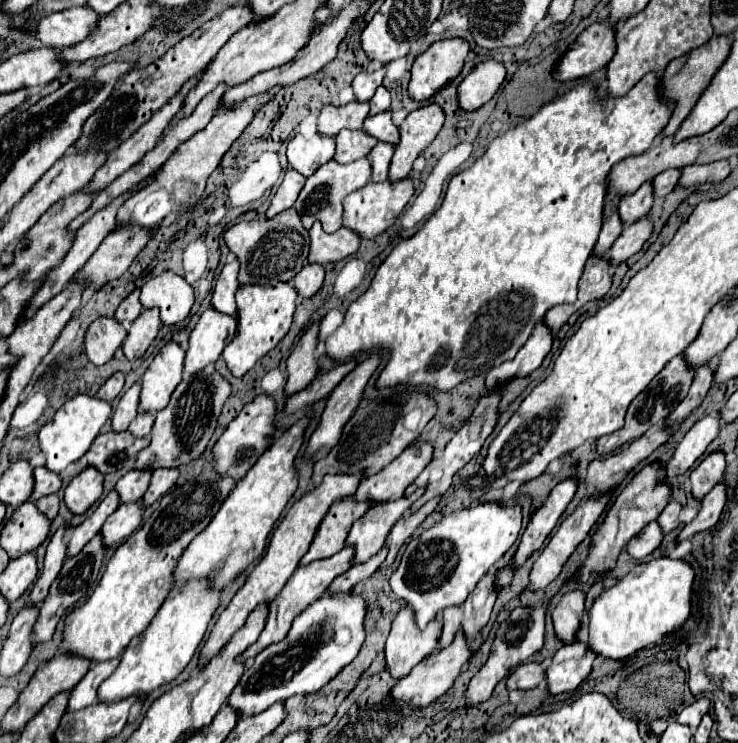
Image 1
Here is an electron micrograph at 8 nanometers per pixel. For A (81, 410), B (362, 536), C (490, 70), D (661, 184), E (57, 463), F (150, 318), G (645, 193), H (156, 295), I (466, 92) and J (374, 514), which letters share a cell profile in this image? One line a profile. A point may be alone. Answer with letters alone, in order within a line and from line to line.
A E
B J
C I
D
F
G
H

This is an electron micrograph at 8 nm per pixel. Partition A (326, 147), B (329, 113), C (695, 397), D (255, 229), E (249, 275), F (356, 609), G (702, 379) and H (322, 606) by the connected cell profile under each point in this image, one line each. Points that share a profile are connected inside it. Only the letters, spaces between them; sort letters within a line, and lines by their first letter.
A
B
C G
D E
F H

